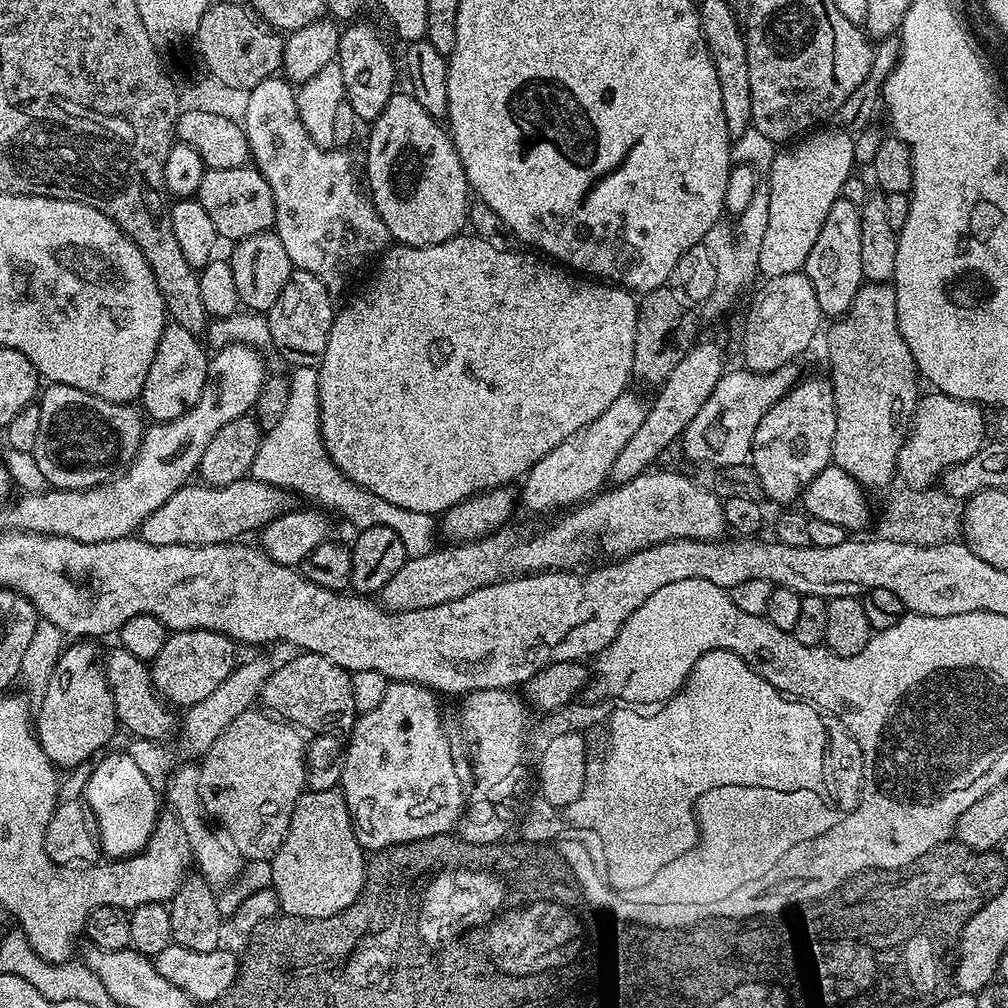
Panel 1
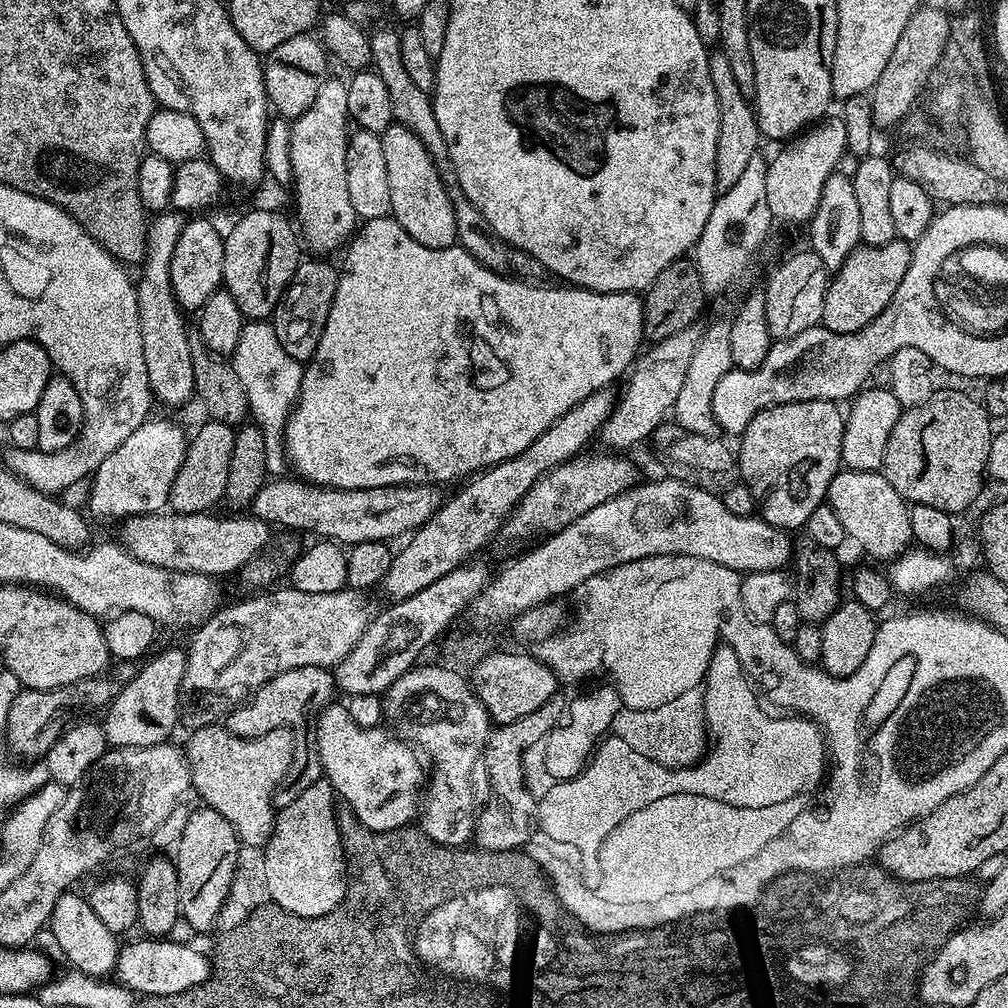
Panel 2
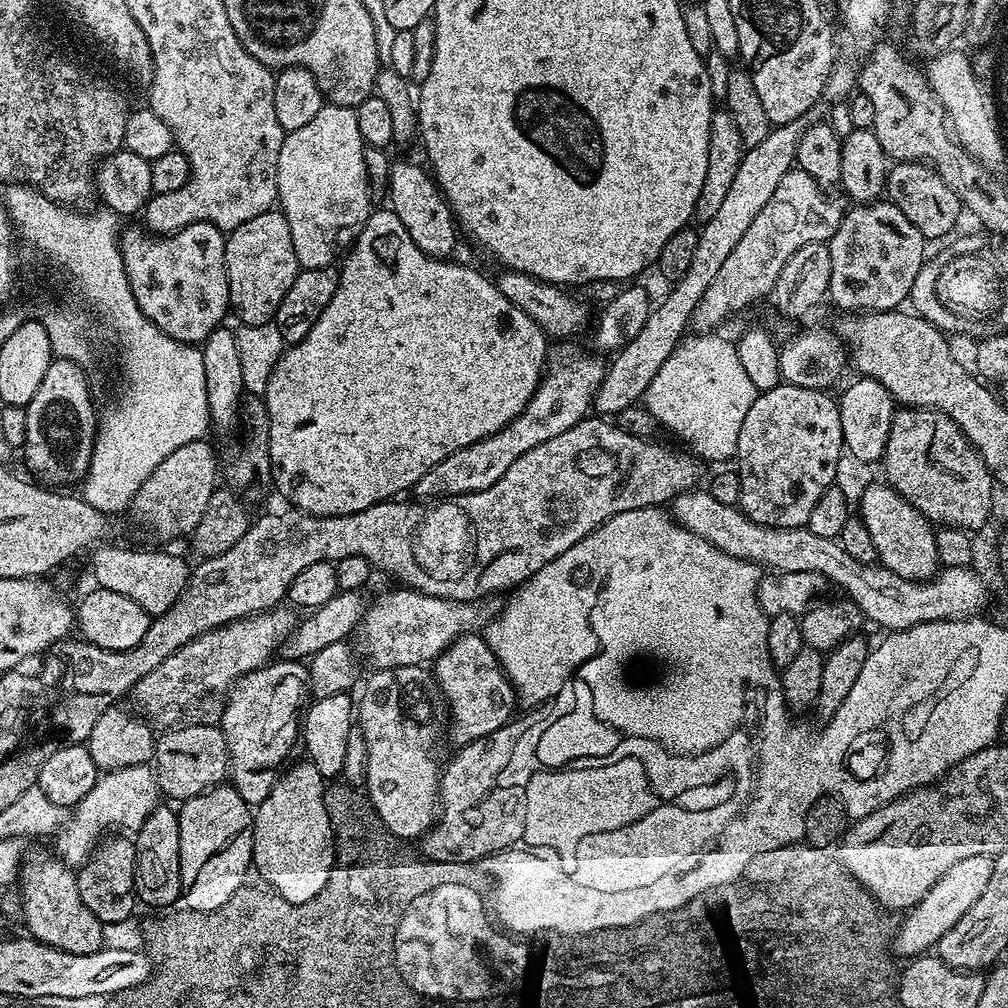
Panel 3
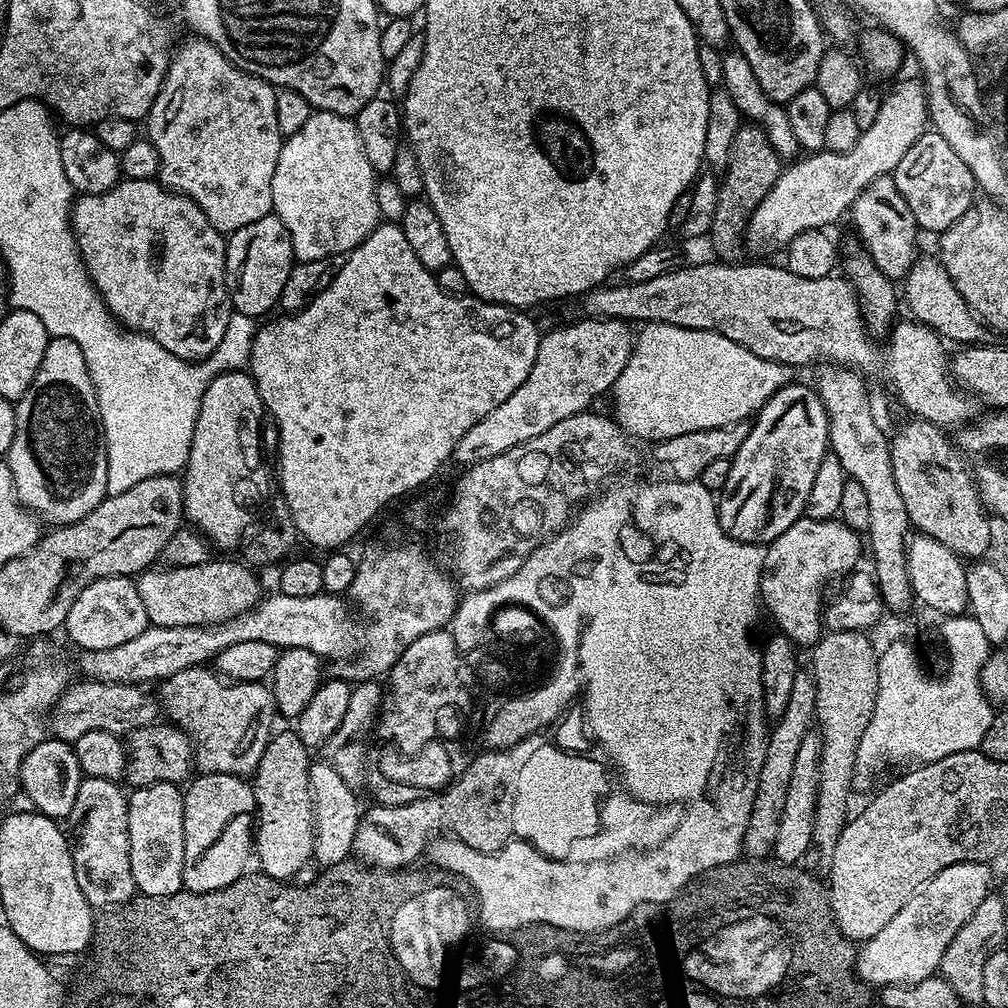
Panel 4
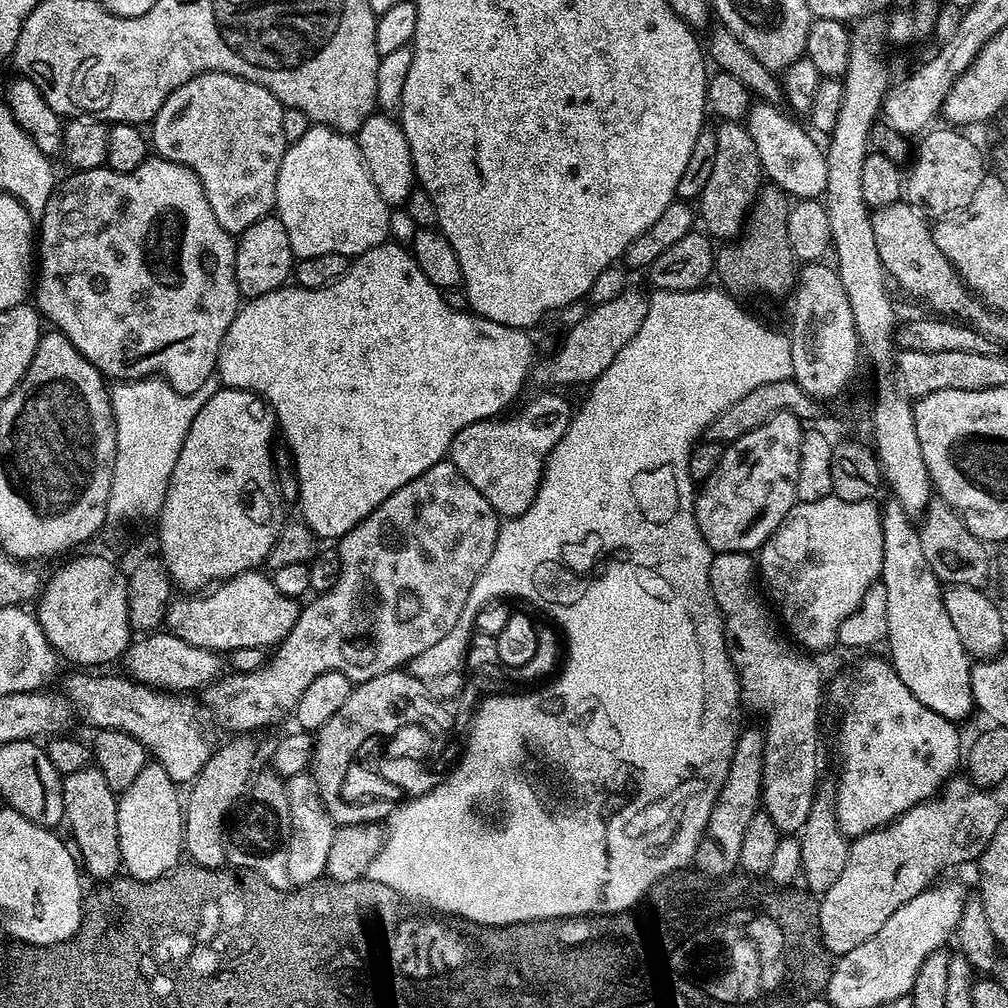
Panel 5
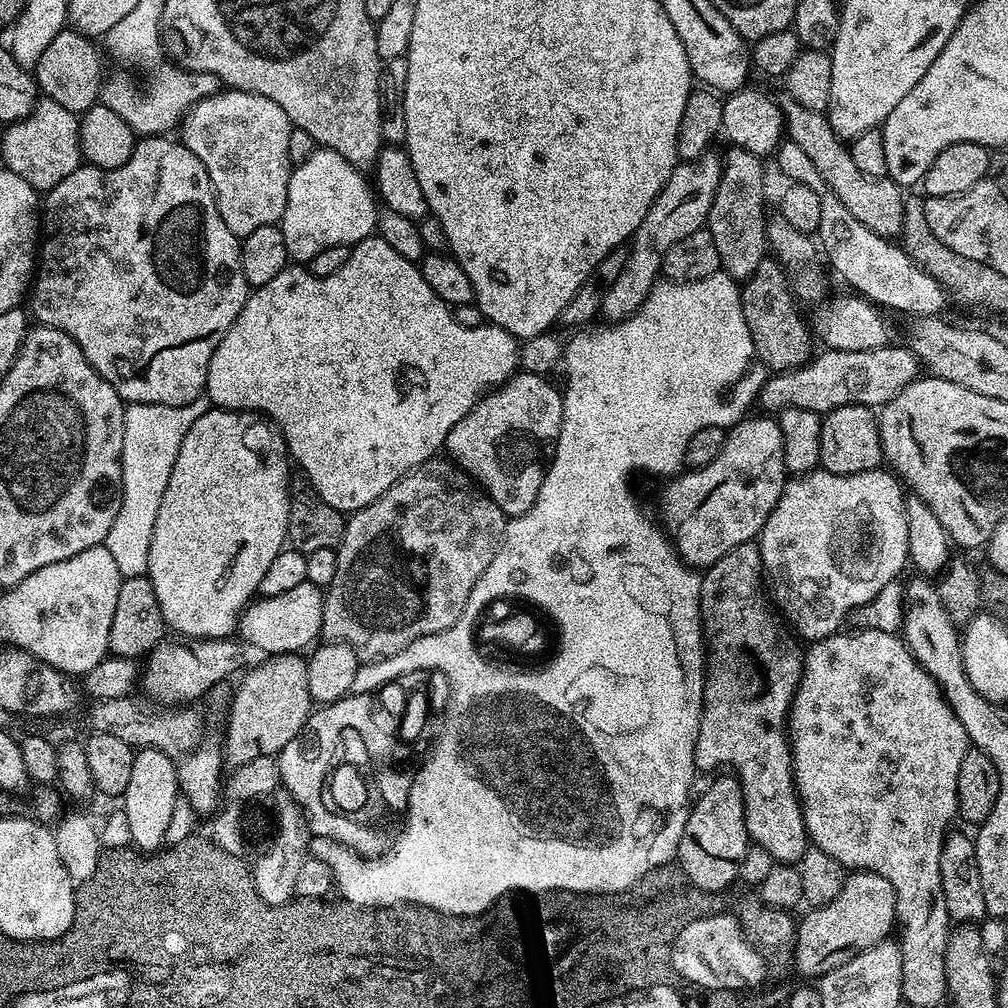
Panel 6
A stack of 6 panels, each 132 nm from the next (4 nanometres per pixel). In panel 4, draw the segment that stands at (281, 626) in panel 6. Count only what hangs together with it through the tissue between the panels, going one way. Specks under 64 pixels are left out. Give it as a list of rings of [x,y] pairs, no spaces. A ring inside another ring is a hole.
[[[213,558],[202,566],[153,566],[135,577],[138,598],[146,606],[146,618],[151,627],[158,626],[198,626],[199,624],[221,624],[238,614],[246,614],[262,599],[260,580],[249,565],[236,560]]]

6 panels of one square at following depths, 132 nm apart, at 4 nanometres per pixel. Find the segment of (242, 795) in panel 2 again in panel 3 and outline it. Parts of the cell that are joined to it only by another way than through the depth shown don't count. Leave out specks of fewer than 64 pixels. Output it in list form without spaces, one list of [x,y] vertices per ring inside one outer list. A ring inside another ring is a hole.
[[[182,724],[178,728],[161,731],[156,737],[156,749],[152,755],[154,771],[159,791],[169,796],[172,802],[183,802],[202,794],[208,788],[225,783],[230,772],[228,763],[228,744],[224,741],[223,731],[215,724]]]

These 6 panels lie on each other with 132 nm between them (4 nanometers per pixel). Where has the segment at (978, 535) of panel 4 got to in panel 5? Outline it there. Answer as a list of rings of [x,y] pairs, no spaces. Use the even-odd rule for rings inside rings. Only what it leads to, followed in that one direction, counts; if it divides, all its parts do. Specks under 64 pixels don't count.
[[[932,498],[928,508],[919,517],[918,531],[922,542],[922,555],[930,562],[930,570],[940,579],[941,585],[970,586],[983,589],[990,580],[990,548],[985,541],[978,539],[962,522],[962,518],[946,501]]]

